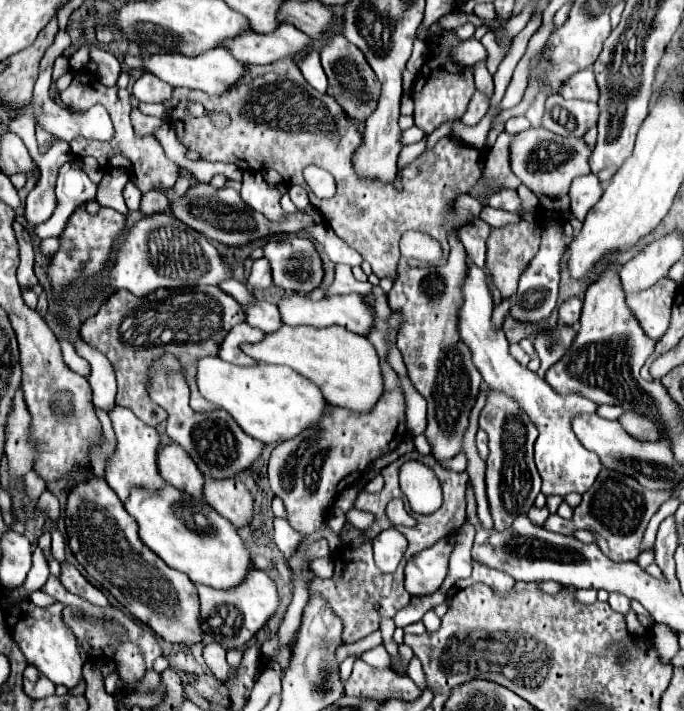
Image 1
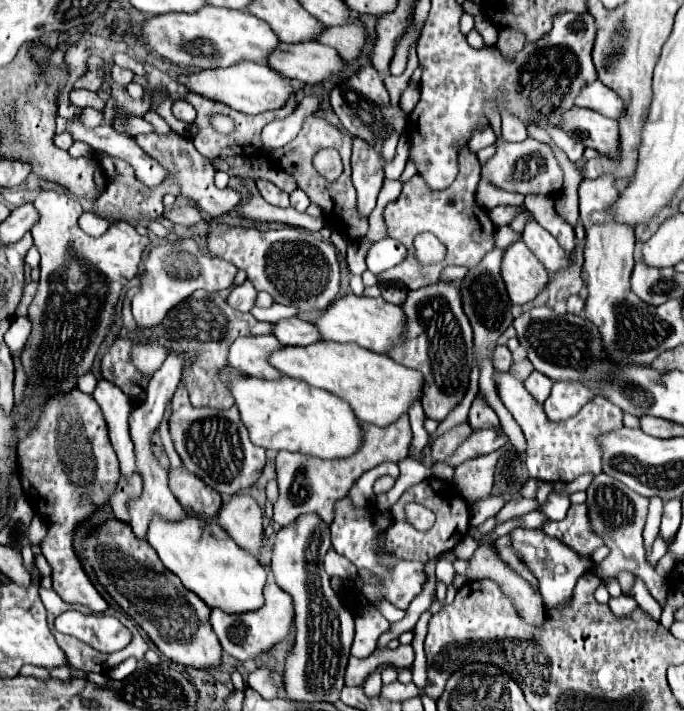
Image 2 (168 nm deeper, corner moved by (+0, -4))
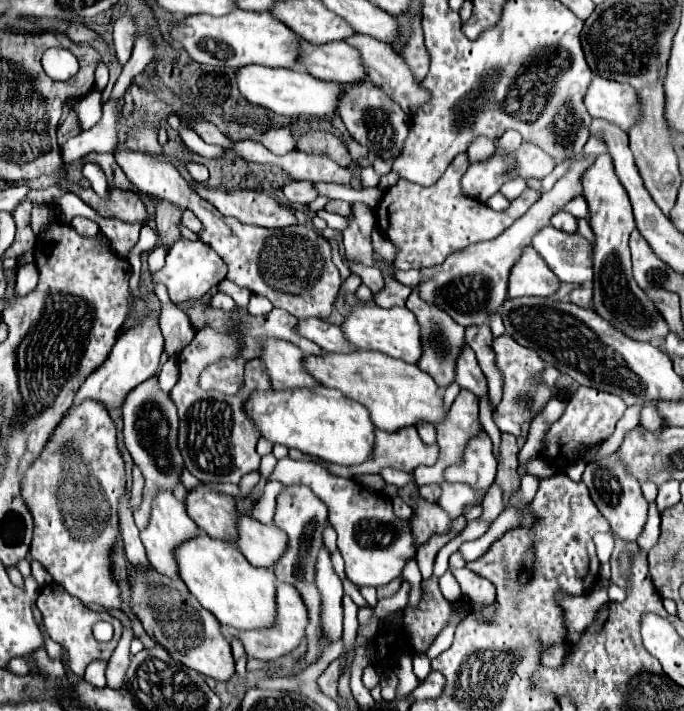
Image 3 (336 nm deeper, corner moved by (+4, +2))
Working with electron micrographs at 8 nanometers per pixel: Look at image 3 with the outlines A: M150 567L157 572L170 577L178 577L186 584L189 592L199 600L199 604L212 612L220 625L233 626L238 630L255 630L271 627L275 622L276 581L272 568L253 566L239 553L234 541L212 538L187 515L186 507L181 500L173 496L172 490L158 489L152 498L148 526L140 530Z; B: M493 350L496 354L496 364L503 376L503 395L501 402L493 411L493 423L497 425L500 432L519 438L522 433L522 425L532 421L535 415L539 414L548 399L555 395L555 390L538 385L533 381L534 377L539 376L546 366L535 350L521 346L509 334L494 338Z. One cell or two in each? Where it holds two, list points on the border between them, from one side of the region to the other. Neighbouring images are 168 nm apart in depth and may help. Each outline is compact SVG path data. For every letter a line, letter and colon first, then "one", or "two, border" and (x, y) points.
A: two, border (199, 529), (196, 534), (182, 541), (172, 551), (178, 576)
B: one

